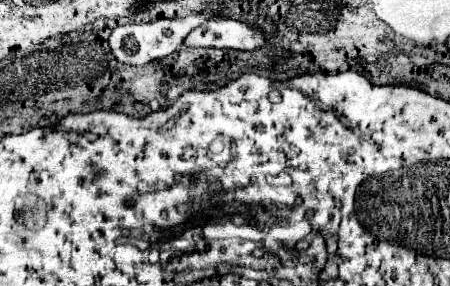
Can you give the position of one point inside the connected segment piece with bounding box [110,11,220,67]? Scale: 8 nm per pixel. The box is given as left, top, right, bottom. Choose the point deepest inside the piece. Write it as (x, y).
(136, 43)

